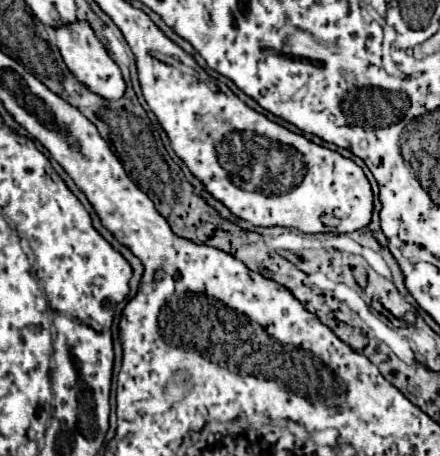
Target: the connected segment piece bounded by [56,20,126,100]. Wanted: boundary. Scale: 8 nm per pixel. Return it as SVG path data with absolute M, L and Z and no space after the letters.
M74 22L72 26L62 26L60 30L56 30L56 46L62 52L62 60L68 66L68 70L94 94L106 98L106 100L118 100L122 98L126 84L122 78L120 68L116 66L116 62L108 56L106 48L100 44L100 40L96 38L94 30L86 24L86 22Z

